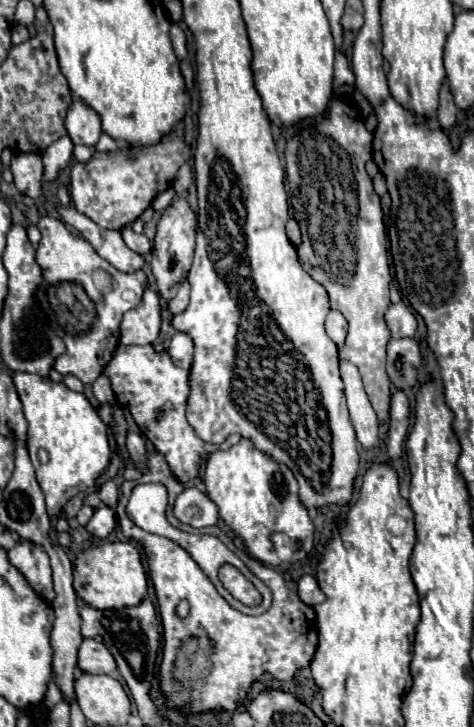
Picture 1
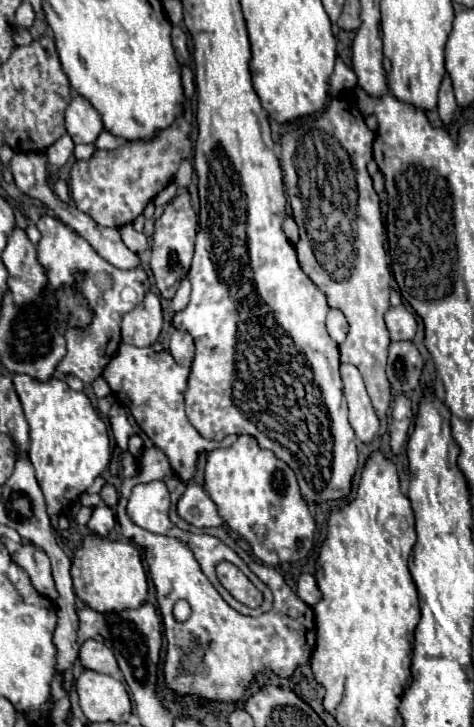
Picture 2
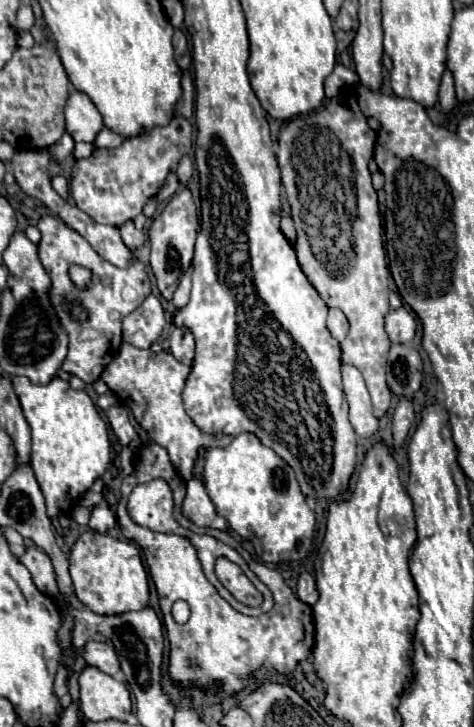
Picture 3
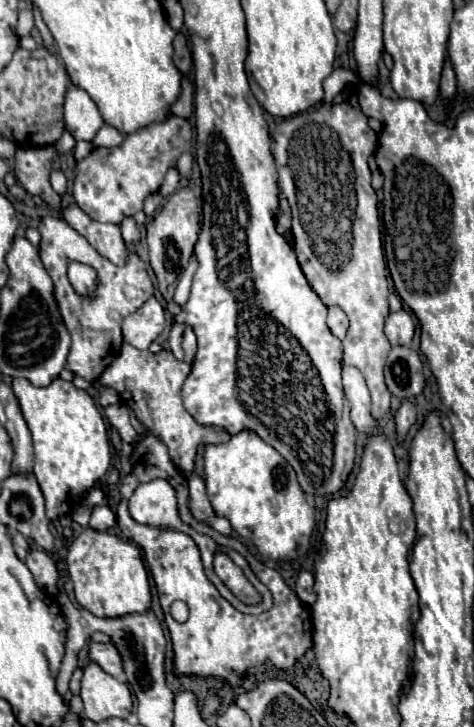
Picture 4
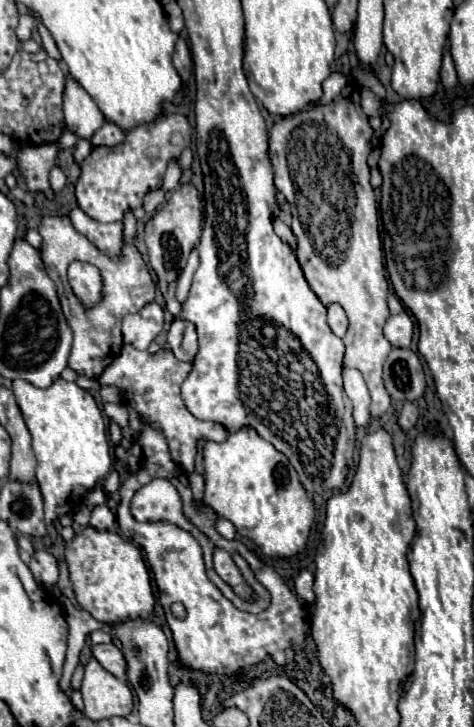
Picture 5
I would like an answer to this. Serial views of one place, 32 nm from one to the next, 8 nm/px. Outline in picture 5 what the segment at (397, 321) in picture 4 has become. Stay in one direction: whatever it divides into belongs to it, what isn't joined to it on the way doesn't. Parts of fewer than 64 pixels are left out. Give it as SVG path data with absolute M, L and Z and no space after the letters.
M406 312L390 316L384 326L384 336L394 348L408 348L412 342L414 324Z

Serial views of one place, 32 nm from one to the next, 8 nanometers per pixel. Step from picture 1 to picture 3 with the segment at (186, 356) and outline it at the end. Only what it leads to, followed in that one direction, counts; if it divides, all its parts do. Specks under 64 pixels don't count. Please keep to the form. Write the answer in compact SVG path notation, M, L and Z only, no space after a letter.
M174 328L170 334L170 352L176 360L190 366L194 360L194 336L188 328Z

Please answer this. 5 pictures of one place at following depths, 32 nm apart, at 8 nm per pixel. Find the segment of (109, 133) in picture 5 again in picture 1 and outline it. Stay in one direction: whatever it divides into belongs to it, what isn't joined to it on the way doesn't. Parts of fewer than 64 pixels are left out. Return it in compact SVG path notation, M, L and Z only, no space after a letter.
M102 134L102 136L100 136L100 140L98 140L98 144L96 144L96 150L102 150L102 152L114 152L114 150L118 150L118 148L120 148L120 144L122 144L122 142L114 140L112 136Z

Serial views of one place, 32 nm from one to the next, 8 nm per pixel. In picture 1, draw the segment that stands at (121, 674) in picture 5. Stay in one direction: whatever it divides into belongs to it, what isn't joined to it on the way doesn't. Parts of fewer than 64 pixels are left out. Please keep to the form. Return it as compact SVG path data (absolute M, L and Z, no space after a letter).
M86 638L78 650L78 666L90 674L108 674L112 678L120 678L116 668L116 660L112 658L110 650L92 638Z

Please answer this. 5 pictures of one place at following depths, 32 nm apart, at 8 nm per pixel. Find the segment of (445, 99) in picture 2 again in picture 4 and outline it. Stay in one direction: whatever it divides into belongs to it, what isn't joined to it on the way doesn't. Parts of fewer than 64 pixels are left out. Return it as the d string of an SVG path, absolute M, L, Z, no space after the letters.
M446 58L446 64L444 64L444 68L442 68L440 94L442 94L444 98L450 98L454 92L456 92L456 74L454 74L454 70L452 70L452 64L450 64L450 60Z

